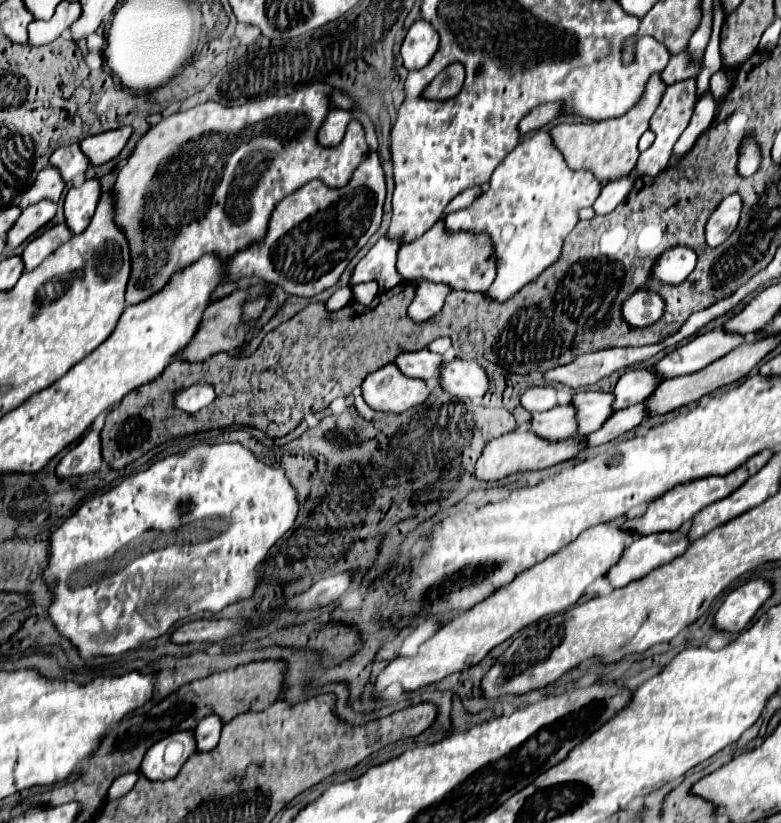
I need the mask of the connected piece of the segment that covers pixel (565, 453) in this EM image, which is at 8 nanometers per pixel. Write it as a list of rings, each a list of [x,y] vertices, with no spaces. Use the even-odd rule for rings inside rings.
[[[511,432],[511,434],[505,434],[505,436],[499,436],[495,440],[491,440],[481,458],[477,460],[477,466],[475,466],[475,476],[479,480],[485,480],[485,482],[491,482],[491,480],[499,480],[499,478],[505,478],[513,472],[525,472],[525,470],[543,470],[543,468],[551,468],[559,462],[565,462],[565,460],[571,460],[575,458],[581,450],[585,450],[587,444],[585,444],[585,436],[577,434],[573,438],[567,438],[567,440],[559,440],[559,442],[549,442],[549,440],[543,440],[539,436],[535,436],[533,432]]]

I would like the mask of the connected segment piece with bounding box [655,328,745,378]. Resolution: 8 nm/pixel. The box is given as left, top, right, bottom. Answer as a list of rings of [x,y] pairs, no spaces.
[[[715,328],[669,352],[659,364],[655,364],[655,370],[665,378],[693,374],[699,372],[699,368],[705,368],[707,364],[723,358],[743,342],[745,338],[741,334],[729,332],[725,328]]]

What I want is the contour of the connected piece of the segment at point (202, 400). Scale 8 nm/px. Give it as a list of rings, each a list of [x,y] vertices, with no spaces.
[[[193,384],[189,388],[183,388],[177,396],[175,396],[175,406],[183,412],[195,414],[201,408],[209,406],[215,400],[213,396],[213,388],[209,384]]]

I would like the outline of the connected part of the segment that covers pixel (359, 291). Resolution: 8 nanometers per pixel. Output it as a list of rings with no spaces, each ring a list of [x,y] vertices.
[[[369,282],[369,284],[357,284],[353,288],[353,294],[355,294],[355,300],[359,304],[371,304],[371,300],[377,296],[377,284],[375,282]]]

